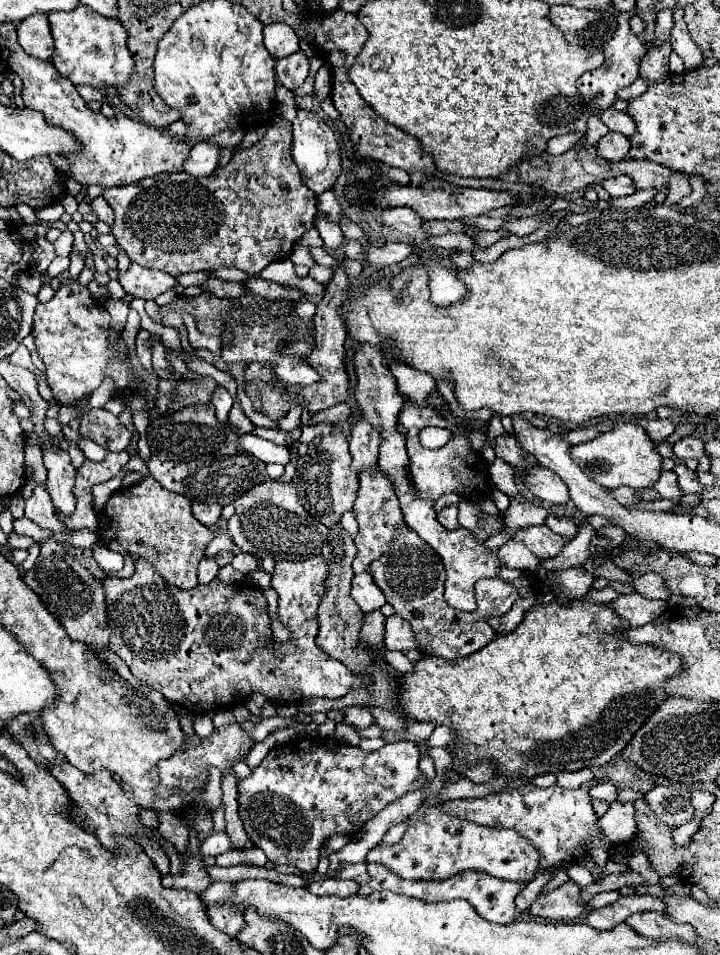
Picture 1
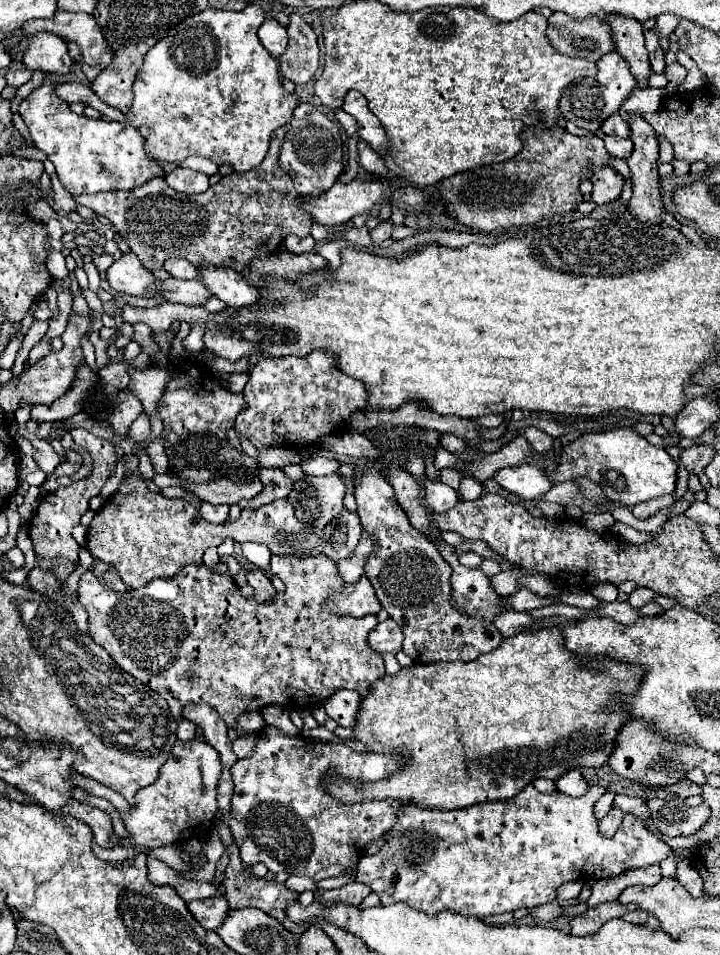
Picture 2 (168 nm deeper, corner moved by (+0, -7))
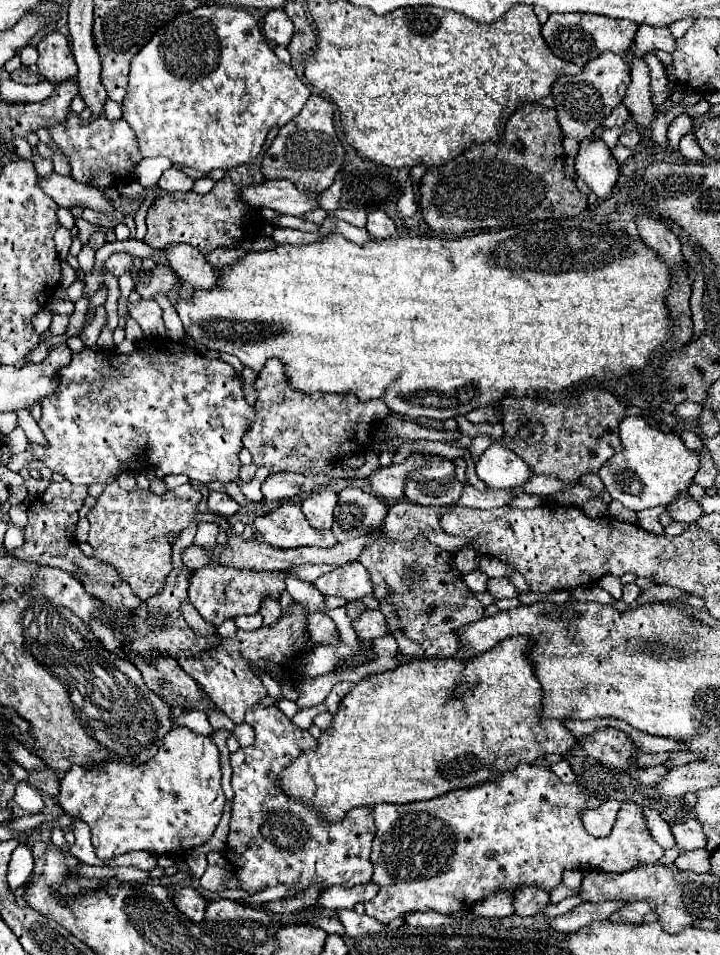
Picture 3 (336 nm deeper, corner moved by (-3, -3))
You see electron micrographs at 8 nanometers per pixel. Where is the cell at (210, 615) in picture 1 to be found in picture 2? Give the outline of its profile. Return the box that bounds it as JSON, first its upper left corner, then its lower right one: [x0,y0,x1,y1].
[79,554,385,728]

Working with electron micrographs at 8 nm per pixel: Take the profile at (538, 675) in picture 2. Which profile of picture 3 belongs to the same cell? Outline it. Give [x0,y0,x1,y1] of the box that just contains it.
[278,638,576,822]

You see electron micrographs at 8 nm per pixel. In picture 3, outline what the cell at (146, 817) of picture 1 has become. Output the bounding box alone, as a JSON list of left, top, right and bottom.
[58,726,226,860]

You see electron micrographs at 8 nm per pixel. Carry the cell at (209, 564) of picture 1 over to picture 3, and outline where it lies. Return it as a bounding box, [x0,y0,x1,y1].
[194,522,218,546]

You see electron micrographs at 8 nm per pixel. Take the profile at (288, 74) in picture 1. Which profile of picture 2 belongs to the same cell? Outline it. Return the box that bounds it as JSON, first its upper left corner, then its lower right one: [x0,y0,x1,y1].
[279,14,319,86]

